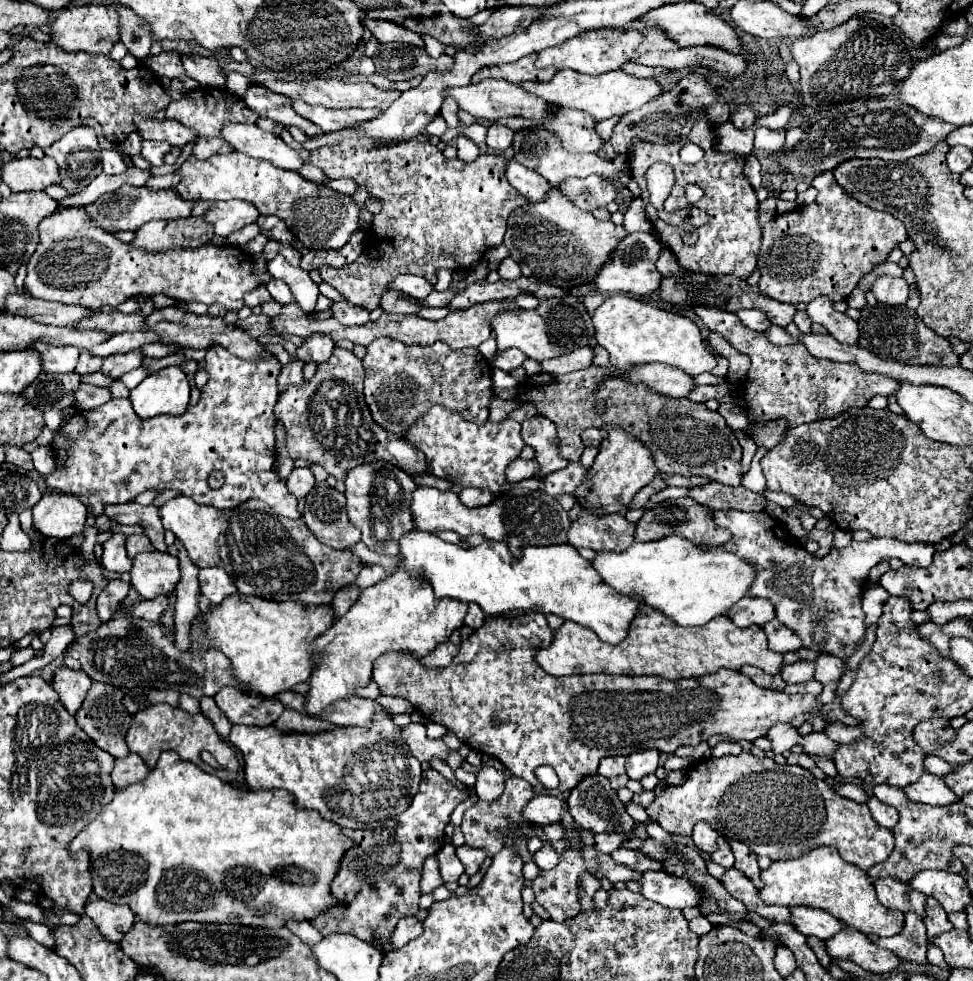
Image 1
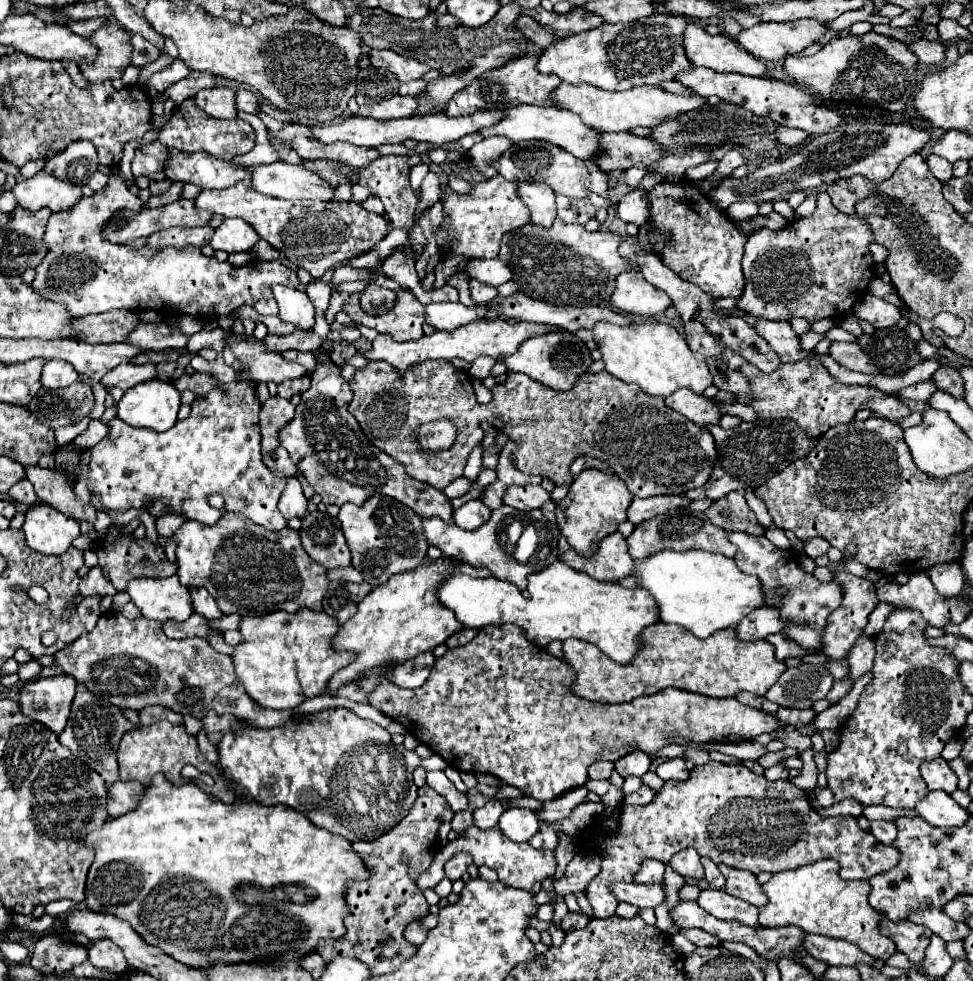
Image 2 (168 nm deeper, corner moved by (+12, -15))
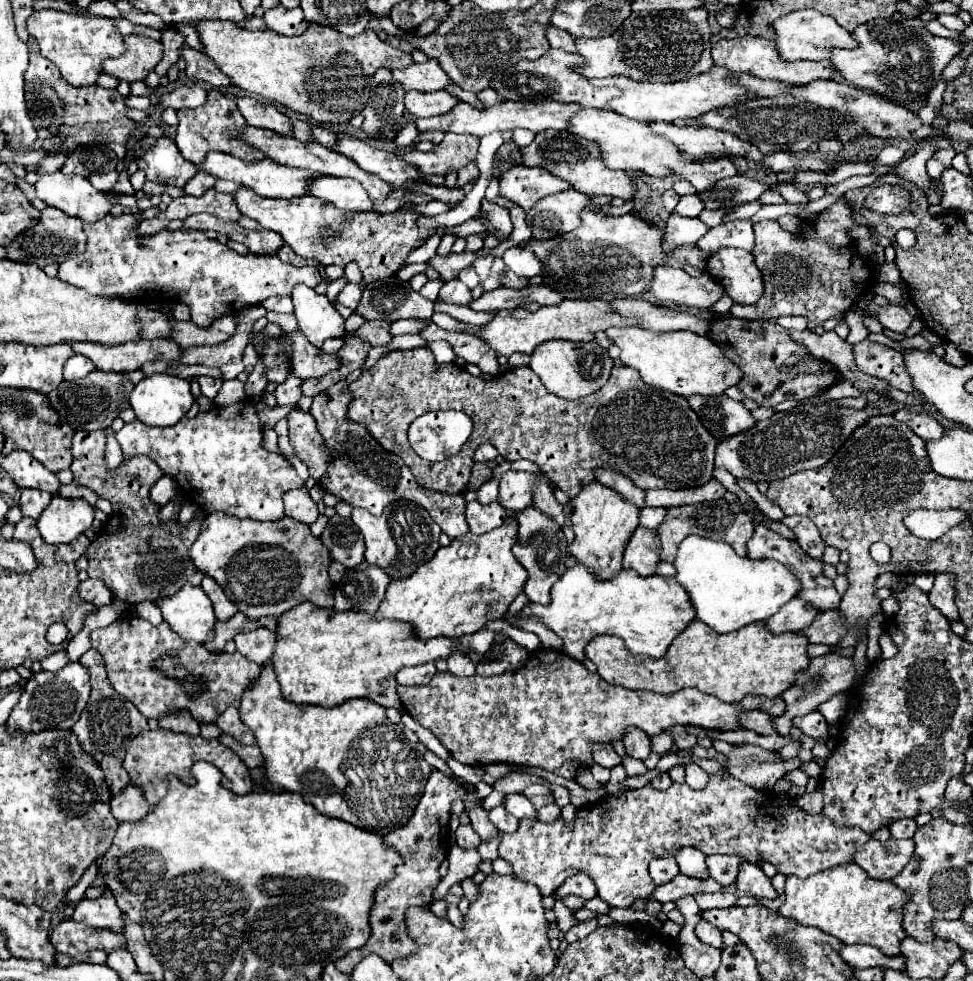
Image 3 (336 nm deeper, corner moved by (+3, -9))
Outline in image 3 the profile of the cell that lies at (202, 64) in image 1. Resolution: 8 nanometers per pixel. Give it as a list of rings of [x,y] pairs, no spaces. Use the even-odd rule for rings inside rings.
[[[238,97],[236,103],[248,125],[270,129],[282,137],[294,137],[292,121],[282,115],[272,103],[264,103],[252,97]]]

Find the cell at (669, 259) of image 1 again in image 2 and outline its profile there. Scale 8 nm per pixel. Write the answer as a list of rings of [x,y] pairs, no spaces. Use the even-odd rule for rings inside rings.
[[[723,349],[723,361],[727,367],[741,371],[749,377],[751,385],[751,407],[757,413],[757,419],[779,419],[787,417],[793,419],[809,437],[819,437],[829,427],[835,427],[839,423],[849,423],[855,413],[863,407],[871,409],[875,415],[895,421],[909,415],[909,409],[895,399],[893,395],[885,395],[873,387],[861,387],[861,385],[843,385],[837,383],[827,369],[817,361],[797,361],[797,363],[781,363],[773,373],[761,373],[751,363],[741,359],[741,355],[735,355],[731,349]]]

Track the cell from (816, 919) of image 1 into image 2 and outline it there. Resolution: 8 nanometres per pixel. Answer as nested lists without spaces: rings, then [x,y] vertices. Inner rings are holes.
[[[807,933],[803,937],[803,949],[827,965],[853,965],[853,963],[873,963],[873,957],[863,953],[859,947],[847,941],[831,939],[825,935]]]

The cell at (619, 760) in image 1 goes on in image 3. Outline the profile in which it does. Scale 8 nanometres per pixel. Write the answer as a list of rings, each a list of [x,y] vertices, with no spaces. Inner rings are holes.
[[[596,743],[596,745],[594,745],[592,757],[594,757],[594,763],[598,763],[598,765],[602,765],[602,767],[608,767],[608,769],[612,769],[612,767],[616,767],[616,765],[622,763],[620,755],[618,755],[612,747],[602,745],[602,743]]]

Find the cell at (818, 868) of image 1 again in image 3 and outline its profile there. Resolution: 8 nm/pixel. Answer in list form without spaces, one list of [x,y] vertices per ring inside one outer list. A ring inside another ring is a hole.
[[[838,865],[806,879],[788,877],[784,887],[784,905],[780,915],[792,917],[802,925],[812,925],[840,939],[846,945],[868,943],[884,955],[900,955],[900,943],[906,937],[902,929],[902,911],[908,895],[892,881],[870,879],[858,865]]]

